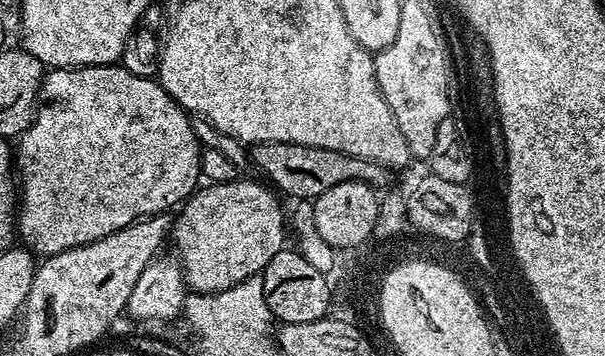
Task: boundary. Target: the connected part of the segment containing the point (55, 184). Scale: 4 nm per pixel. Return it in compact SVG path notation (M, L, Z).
M120 64L76 66L68 70L51 69L42 79L40 105L37 107L34 121L16 142L16 170L20 175L20 205L16 210L17 233L20 235L21 241L35 255L49 256L64 252L68 248L95 242L104 236L112 236L112 232L120 232L120 228L128 228L141 218L151 218L154 214L173 211L175 207L185 202L195 190L199 189L202 152L203 147L194 131L191 115L187 114L177 102L171 100L166 95L166 90L162 87L161 82L154 78L136 76Z

